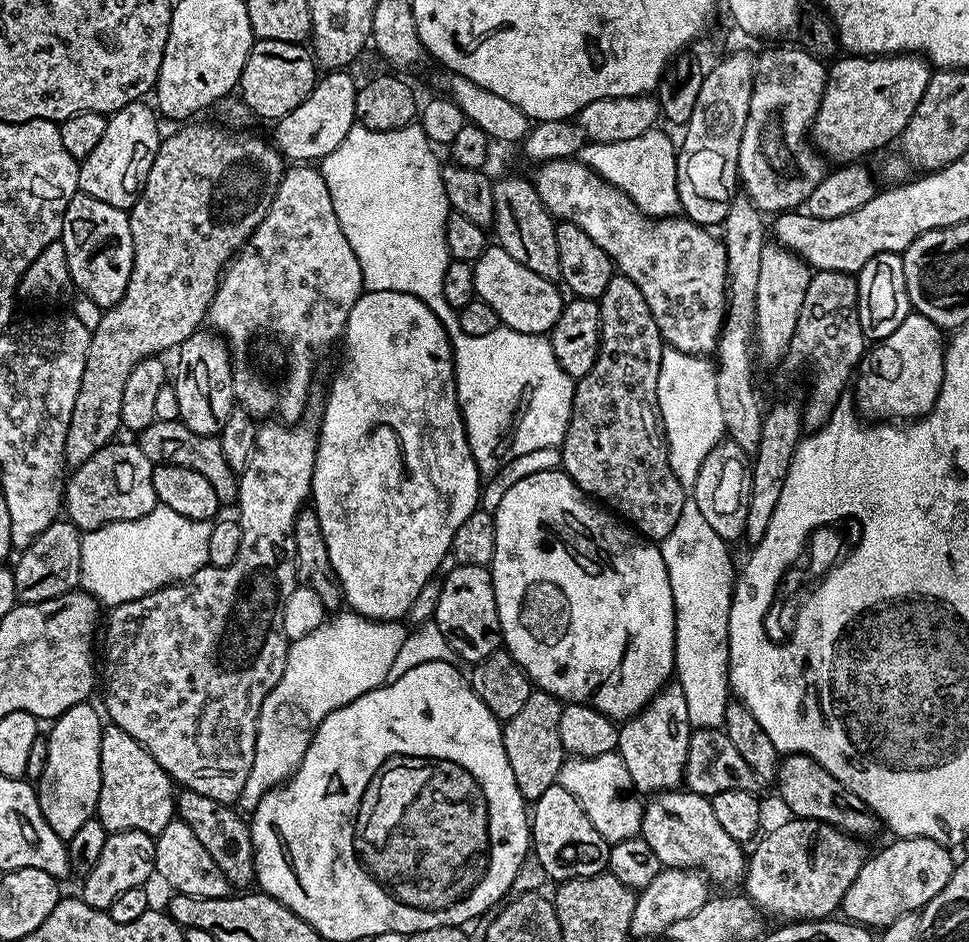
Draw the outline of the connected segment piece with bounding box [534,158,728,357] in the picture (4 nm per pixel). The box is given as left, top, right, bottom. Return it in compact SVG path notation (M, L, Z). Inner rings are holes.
M579 159L547 160L536 169L534 183L545 209L557 221L573 223L593 242L598 242L612 259L619 275L630 278L630 282L642 290L642 298L646 298L646 306L650 306L650 314L654 314L665 345L677 348L679 352L689 352L691 356L707 357L715 353L728 307L728 255L723 239L719 235L711 236L707 227L687 218L650 219L622 189L602 179Z

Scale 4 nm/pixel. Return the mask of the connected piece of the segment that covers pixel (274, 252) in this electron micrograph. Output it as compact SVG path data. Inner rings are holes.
M289 167L280 179L270 210L266 210L266 218L262 218L244 247L228 261L208 308L207 323L213 324L231 353L236 404L254 418L299 420L310 404L308 391L312 388L316 359L343 337L350 310L354 310L354 302L358 302L363 291L362 268L354 250L350 250L350 242L346 242L346 234L342 234L332 195L319 167Z

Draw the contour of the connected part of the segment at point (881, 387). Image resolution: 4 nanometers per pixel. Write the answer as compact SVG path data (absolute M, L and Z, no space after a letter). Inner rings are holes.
M908 315L894 334L865 351L854 373L855 407L880 422L915 422L927 416L942 390L945 347L945 333L930 318Z

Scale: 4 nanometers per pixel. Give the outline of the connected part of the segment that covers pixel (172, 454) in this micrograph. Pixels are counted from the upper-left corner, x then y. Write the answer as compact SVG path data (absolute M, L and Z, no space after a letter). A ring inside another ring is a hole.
M179 419L174 421L156 420L137 435L136 443L142 450L142 454L145 454L154 466L168 464L196 469L209 479L210 486L213 486L222 506L235 503L239 492L239 479L222 454L219 437L196 434Z

